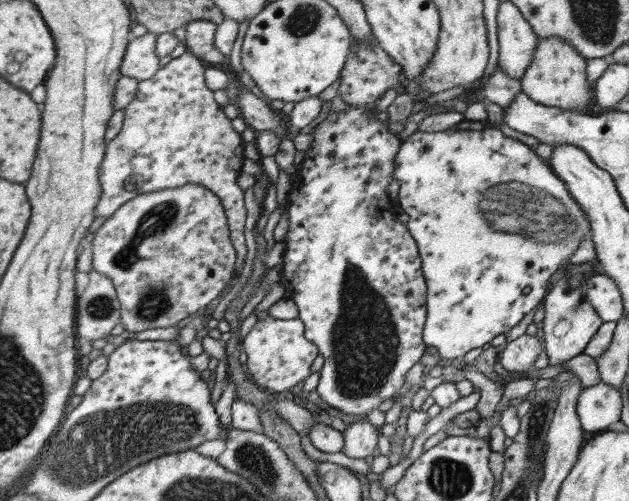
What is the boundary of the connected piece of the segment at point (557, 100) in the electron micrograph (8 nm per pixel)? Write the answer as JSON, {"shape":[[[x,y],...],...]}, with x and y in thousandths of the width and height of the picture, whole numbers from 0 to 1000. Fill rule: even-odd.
{"shape":[[[882,72],[857,76],[846,124],[827,158],[830,180],[855,208],[911,220],[936,214],[943,170],[933,162],[932,120],[905,84]]]}

